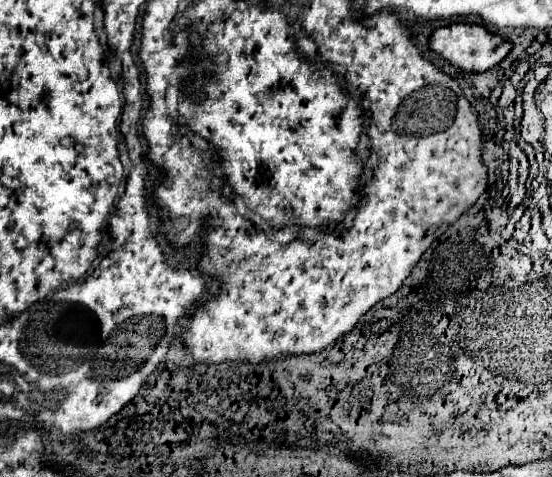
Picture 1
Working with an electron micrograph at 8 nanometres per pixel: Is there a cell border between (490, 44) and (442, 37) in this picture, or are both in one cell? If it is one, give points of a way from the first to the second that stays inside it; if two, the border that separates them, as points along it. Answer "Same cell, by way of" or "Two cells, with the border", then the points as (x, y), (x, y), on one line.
Same cell, by way of (466, 43)

